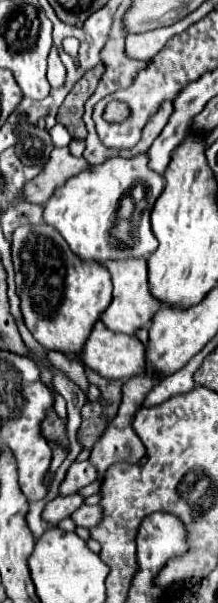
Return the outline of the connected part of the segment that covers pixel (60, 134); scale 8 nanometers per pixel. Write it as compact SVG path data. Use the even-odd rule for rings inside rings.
M60 123L53 126L49 130L49 134L55 147L68 146L72 140L72 137L70 136L68 130L66 130L66 127L62 126Z

